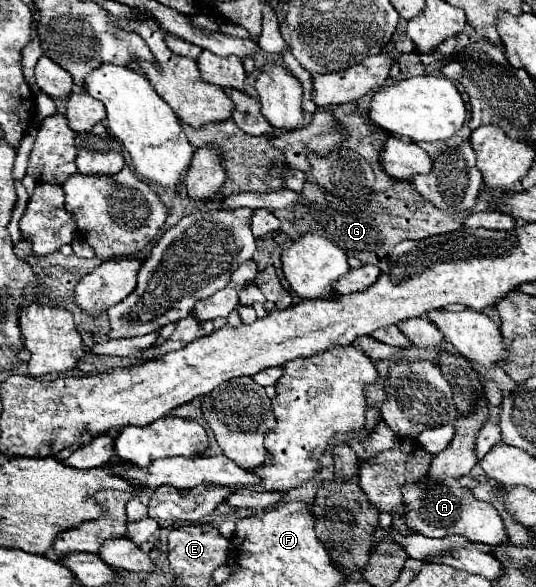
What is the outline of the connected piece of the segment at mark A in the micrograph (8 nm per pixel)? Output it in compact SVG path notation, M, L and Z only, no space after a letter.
M422 475L416 483L406 483L402 487L402 503L404 503L404 519L406 527L424 537L448 537L462 535L472 543L500 545L506 541L506 529L498 511L486 503L478 501L468 487L454 477L432 477Z

